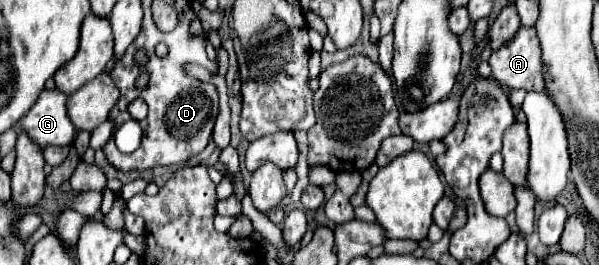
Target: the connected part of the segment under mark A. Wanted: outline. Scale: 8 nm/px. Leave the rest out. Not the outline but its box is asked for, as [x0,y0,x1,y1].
[490,27,544,91]

